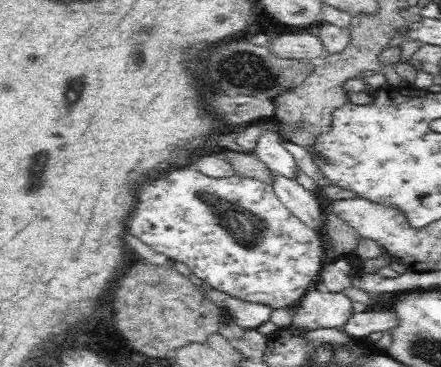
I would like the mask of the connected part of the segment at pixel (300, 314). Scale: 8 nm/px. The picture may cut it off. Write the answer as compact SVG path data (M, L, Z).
M318 286L306 292L294 309L292 324L306 331L317 328L342 329L357 311L352 299L343 292L328 292Z

